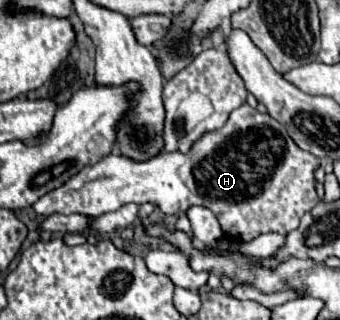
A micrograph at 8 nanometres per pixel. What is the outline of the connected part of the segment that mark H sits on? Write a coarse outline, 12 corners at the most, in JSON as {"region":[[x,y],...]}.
{"region":[[243,103],[187,155],[107,155],[33,209],[215,213],[285,235],[321,201],[319,159]]}

